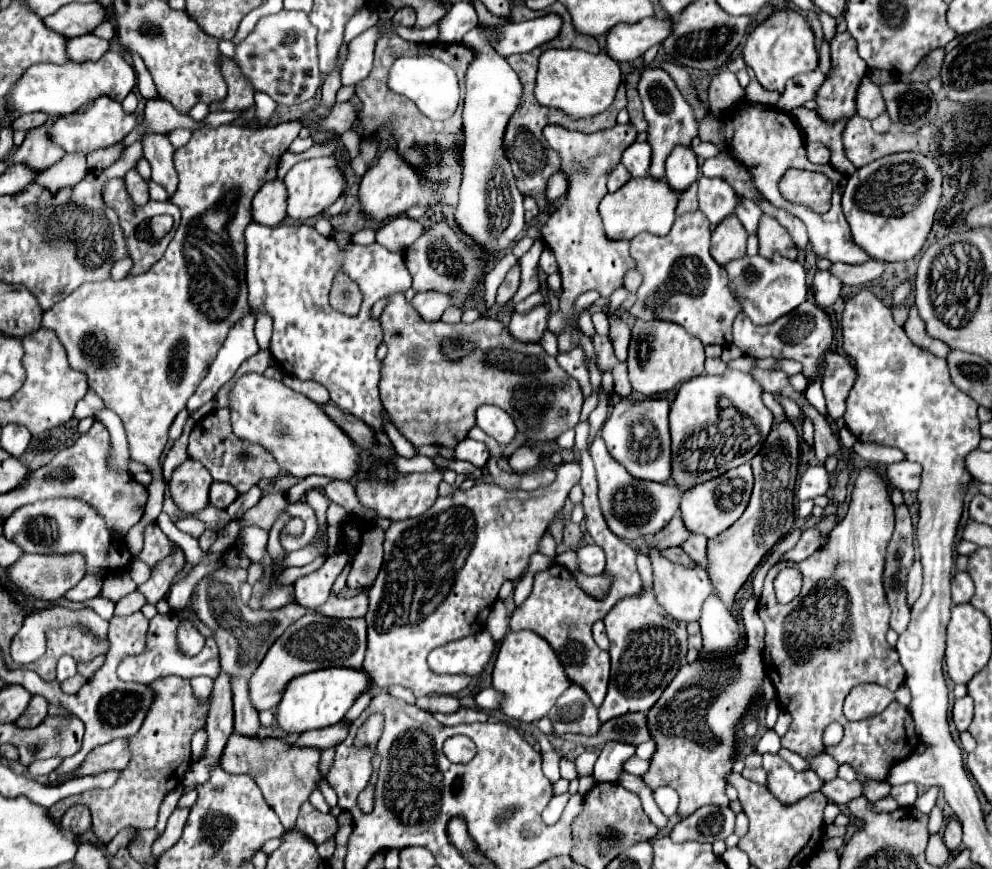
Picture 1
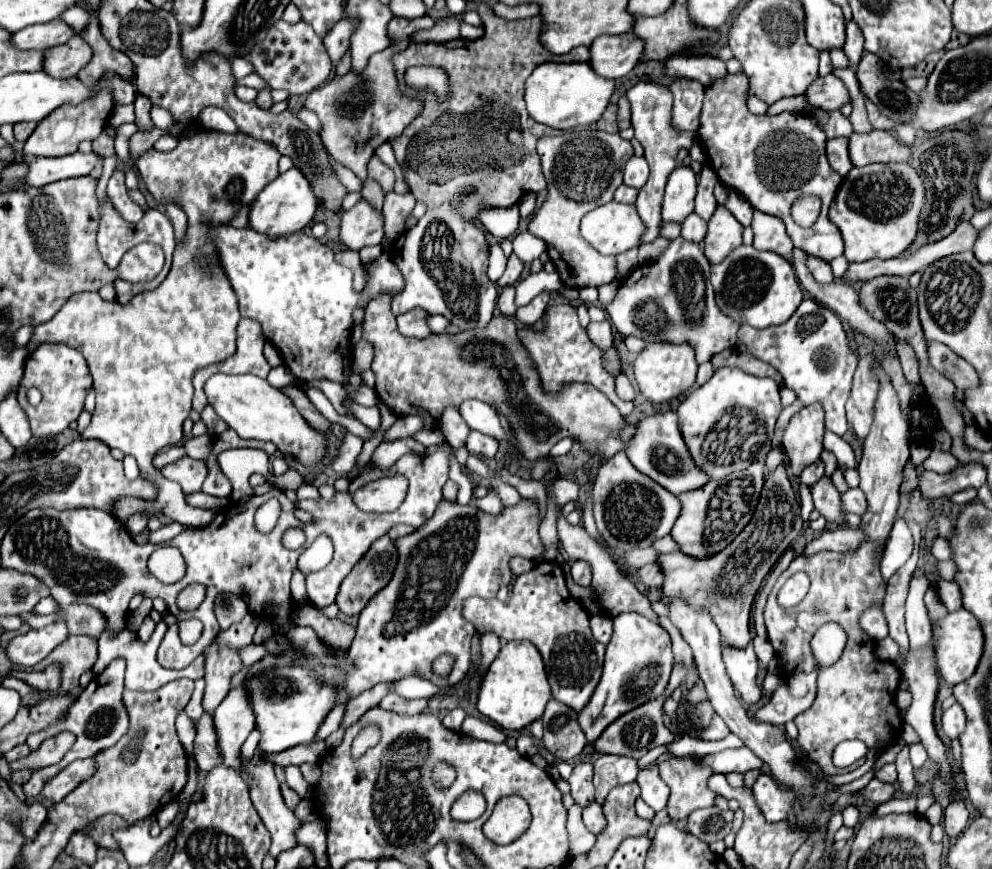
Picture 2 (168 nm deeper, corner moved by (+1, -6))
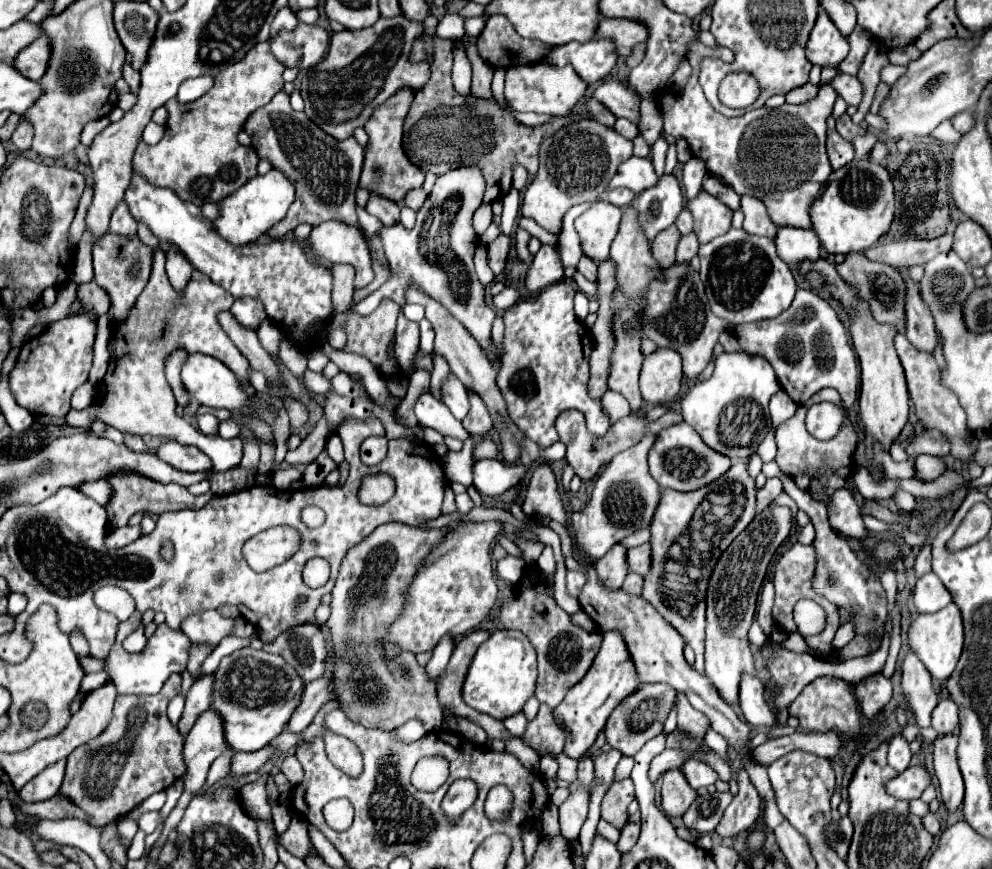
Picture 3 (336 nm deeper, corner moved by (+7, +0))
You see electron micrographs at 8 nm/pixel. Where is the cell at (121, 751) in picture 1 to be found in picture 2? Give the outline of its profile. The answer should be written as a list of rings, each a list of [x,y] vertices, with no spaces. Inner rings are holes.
[[[94,758],[88,760],[74,760],[72,764],[68,764],[54,780],[46,782],[42,796],[52,800],[52,802],[60,802],[64,800],[72,790],[76,790],[82,782],[90,780],[96,774],[98,766]]]

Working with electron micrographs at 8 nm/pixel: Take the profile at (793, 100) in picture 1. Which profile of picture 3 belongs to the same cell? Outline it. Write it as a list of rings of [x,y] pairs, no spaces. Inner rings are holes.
[[[840,74],[832,80],[832,86],[836,88],[838,96],[842,96],[848,104],[858,106],[862,102],[862,84],[858,80],[858,76],[852,74]]]

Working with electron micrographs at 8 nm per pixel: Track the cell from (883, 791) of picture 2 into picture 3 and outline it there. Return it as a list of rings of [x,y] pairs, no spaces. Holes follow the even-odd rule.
[[[916,764],[906,768],[902,774],[898,774],[894,780],[886,784],[888,794],[900,798],[900,800],[914,800],[920,798],[922,792],[930,786],[932,776],[924,764]]]

